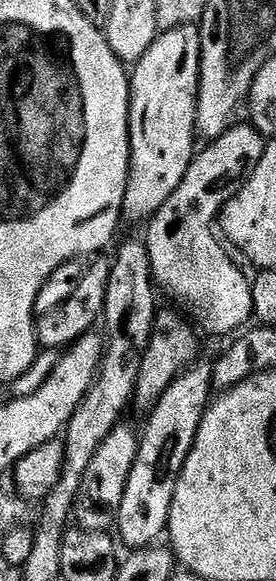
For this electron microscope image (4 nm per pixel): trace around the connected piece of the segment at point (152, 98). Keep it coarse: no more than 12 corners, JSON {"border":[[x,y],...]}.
{"border":[[200,31],[135,62],[122,213],[151,218],[198,152]]}

